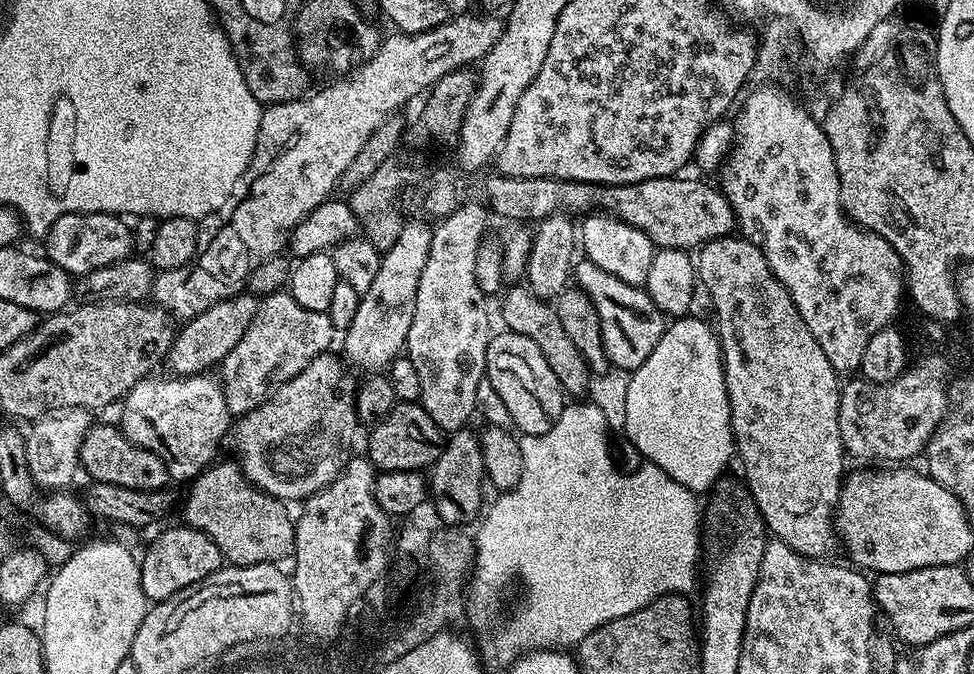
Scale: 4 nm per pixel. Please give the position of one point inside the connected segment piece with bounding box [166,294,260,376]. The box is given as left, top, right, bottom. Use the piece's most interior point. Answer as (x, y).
(204, 342)

